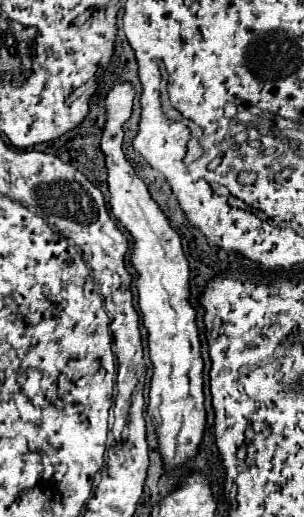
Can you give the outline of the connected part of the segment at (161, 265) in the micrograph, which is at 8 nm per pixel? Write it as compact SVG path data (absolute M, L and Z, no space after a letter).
M118 78L106 94L106 124L100 148L108 170L106 184L110 192L110 210L134 242L130 260L138 274L138 306L142 310L144 328L148 330L150 360L154 366L148 394L148 414L158 432L158 450L164 458L164 466L166 470L172 470L196 454L206 424L200 338L196 328L196 310L190 304L190 266L184 256L180 236L170 226L158 204L150 198L146 184L140 182L122 152L122 126L130 120L134 96L134 86L122 78Z

